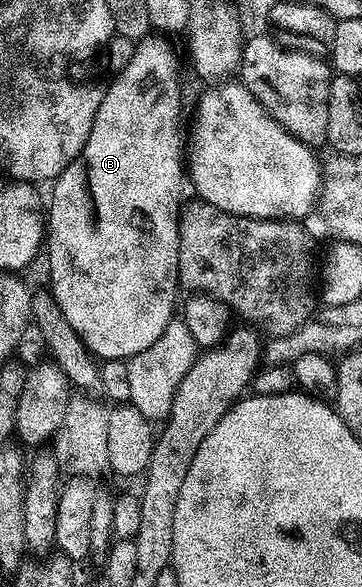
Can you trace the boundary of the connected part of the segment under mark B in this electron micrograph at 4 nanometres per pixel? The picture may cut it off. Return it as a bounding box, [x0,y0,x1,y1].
[46,37,186,361]

